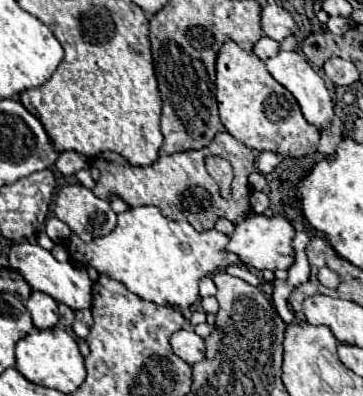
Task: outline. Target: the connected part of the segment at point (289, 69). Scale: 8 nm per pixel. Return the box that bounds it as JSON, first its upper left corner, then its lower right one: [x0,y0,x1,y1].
[266,52,334,130]

